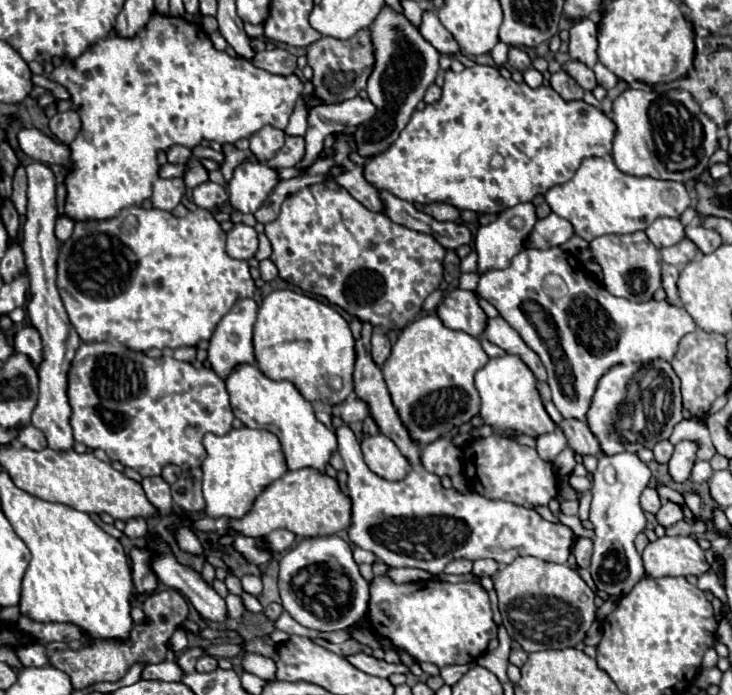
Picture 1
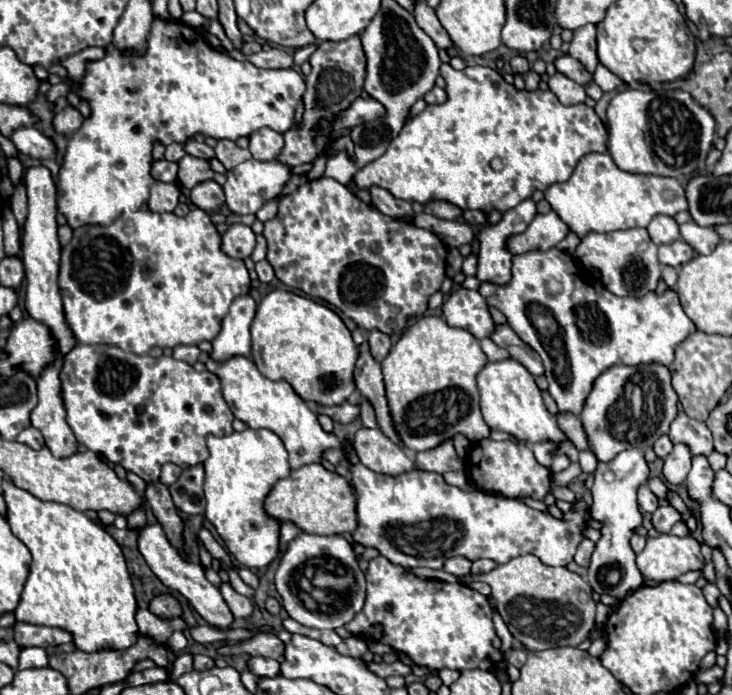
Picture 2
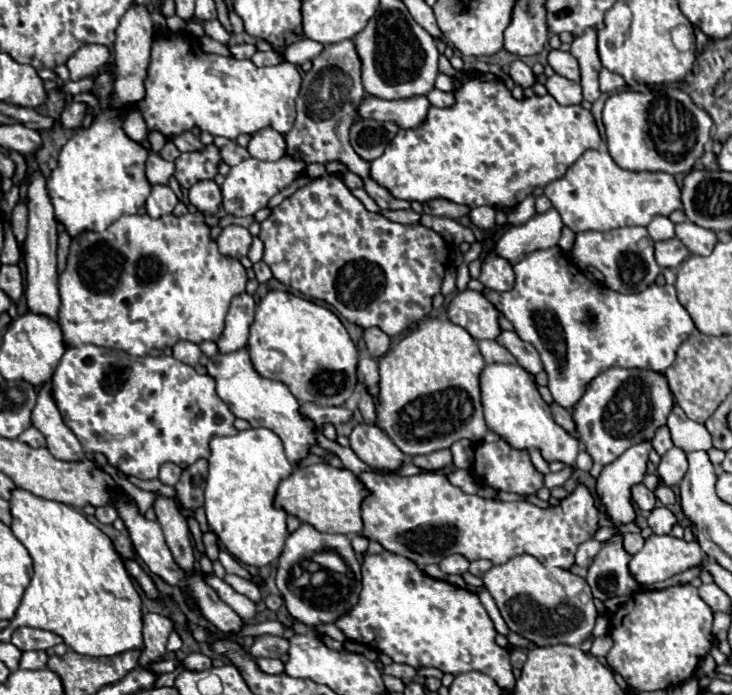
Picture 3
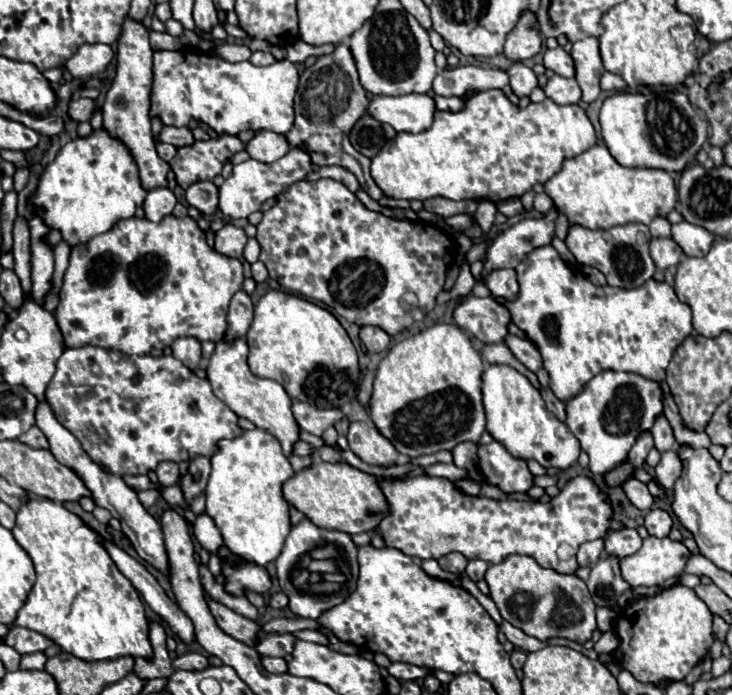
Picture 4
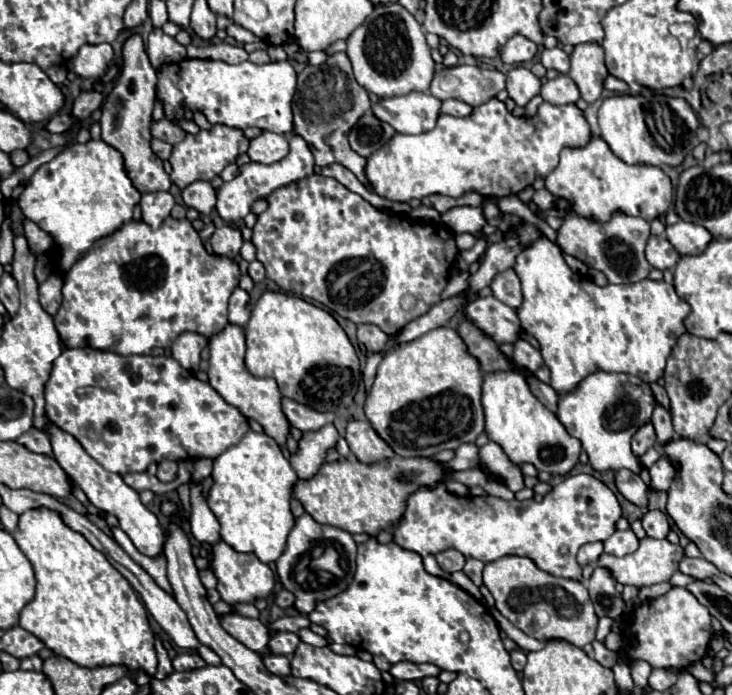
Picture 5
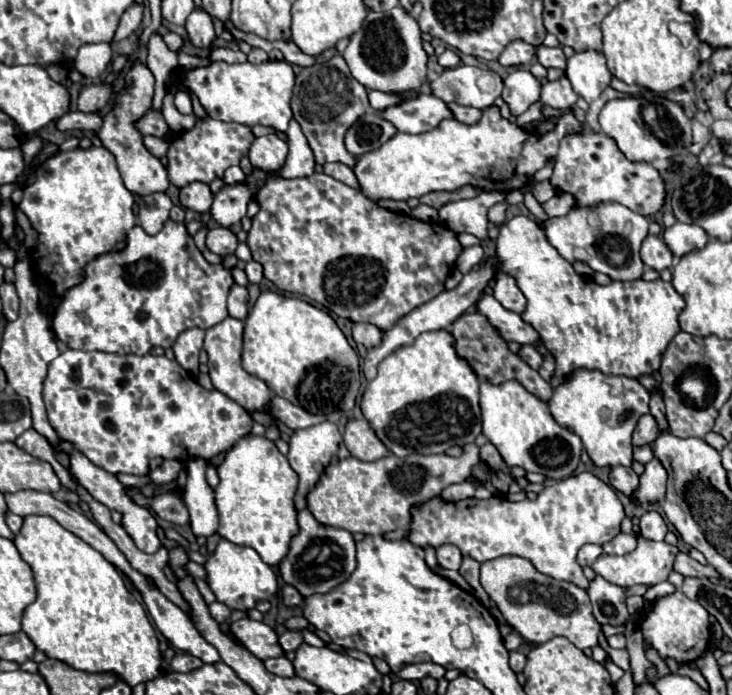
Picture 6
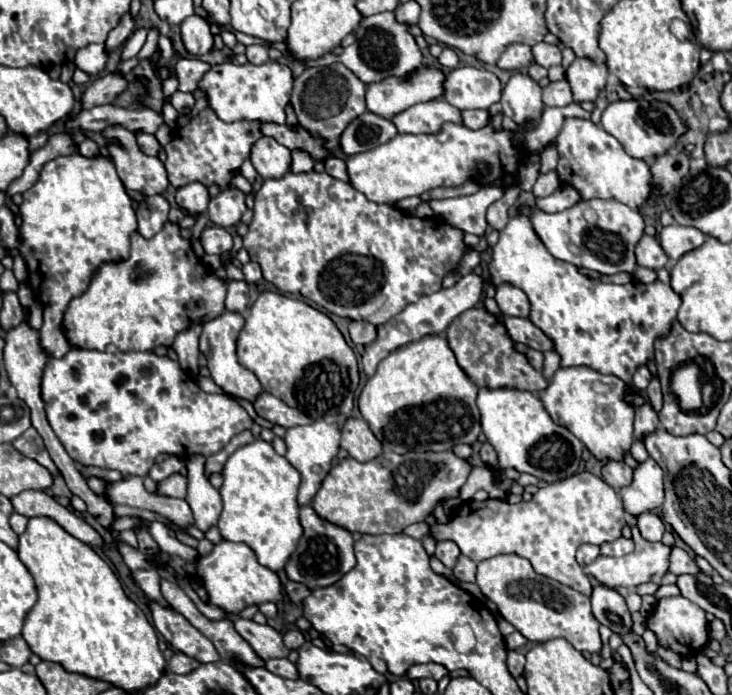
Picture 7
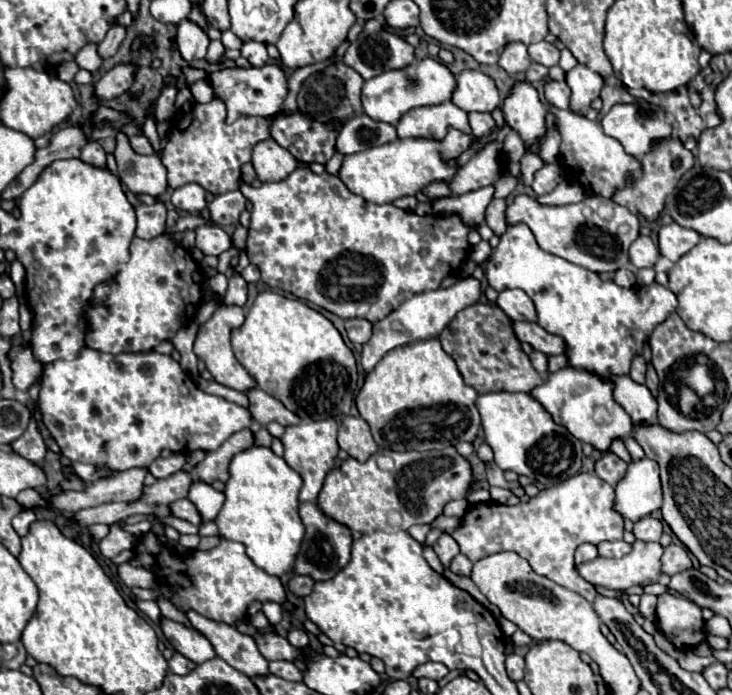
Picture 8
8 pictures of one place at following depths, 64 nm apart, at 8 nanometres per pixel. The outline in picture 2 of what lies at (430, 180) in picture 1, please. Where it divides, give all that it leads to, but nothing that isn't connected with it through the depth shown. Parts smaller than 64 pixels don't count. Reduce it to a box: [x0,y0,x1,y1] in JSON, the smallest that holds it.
[354,64,608,212]

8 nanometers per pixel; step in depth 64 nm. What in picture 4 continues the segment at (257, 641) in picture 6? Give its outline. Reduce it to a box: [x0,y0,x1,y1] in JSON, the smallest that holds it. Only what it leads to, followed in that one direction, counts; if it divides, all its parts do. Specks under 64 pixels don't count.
[204,594,260,646]

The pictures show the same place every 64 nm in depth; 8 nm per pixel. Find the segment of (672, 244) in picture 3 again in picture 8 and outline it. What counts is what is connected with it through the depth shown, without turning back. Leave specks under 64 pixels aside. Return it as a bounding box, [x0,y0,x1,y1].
[630,236,660,268]

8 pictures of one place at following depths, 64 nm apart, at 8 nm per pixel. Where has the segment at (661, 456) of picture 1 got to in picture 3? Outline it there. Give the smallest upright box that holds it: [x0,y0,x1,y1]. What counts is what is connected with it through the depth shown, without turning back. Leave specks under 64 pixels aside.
[652,426,674,456]

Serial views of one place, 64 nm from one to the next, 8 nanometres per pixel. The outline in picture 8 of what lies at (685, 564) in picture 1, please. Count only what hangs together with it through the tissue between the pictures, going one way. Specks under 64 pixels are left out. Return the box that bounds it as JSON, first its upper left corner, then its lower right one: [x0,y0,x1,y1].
[578,540,664,590]

